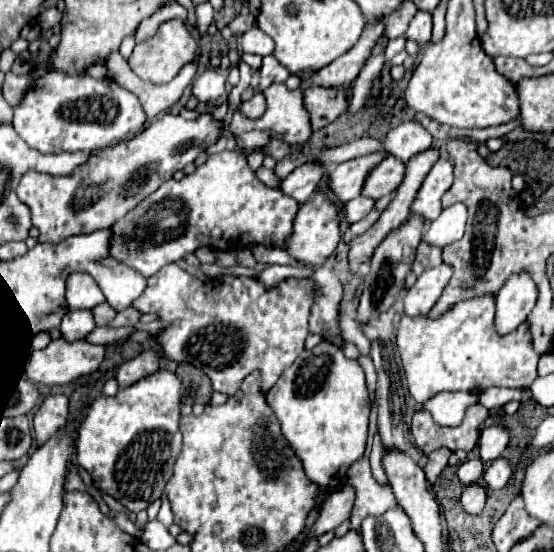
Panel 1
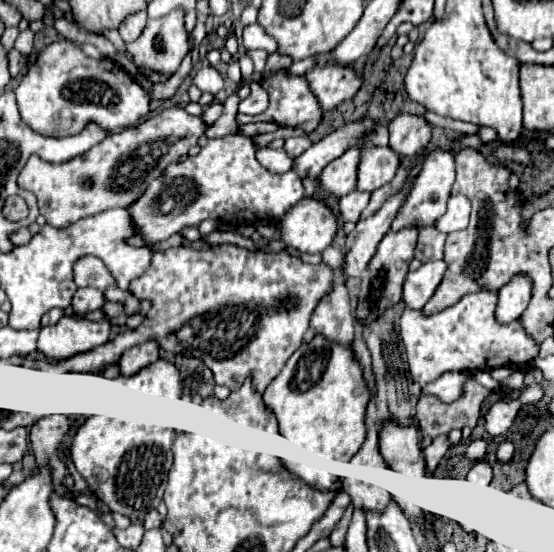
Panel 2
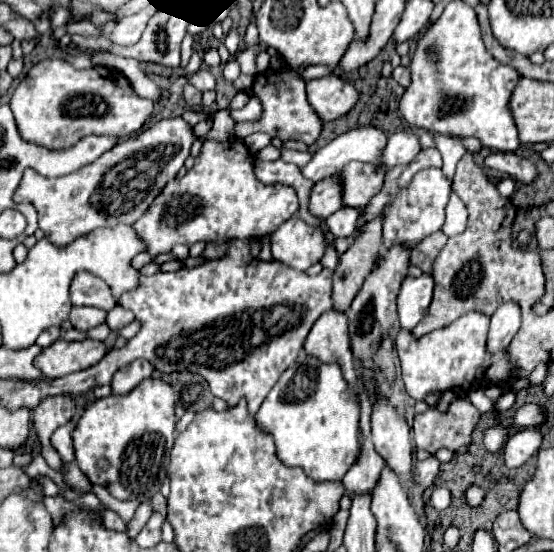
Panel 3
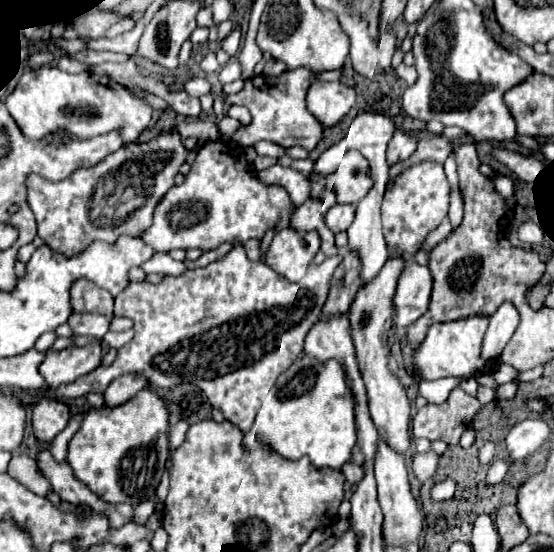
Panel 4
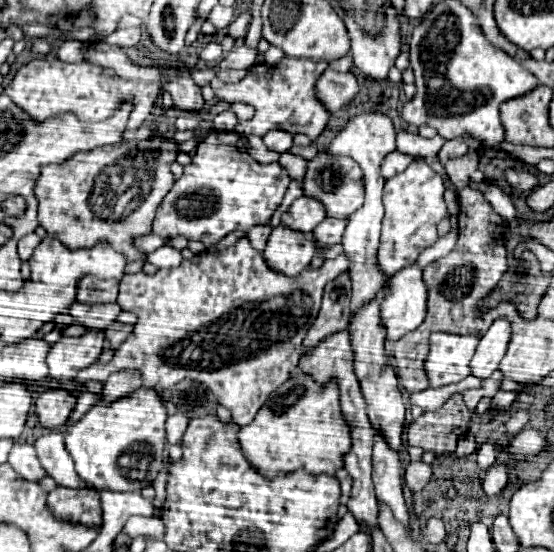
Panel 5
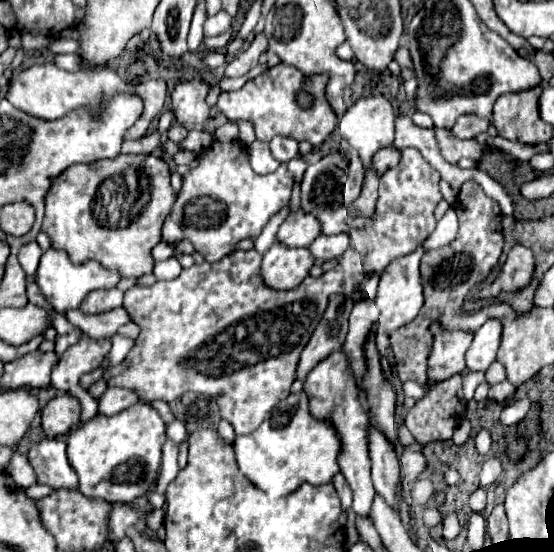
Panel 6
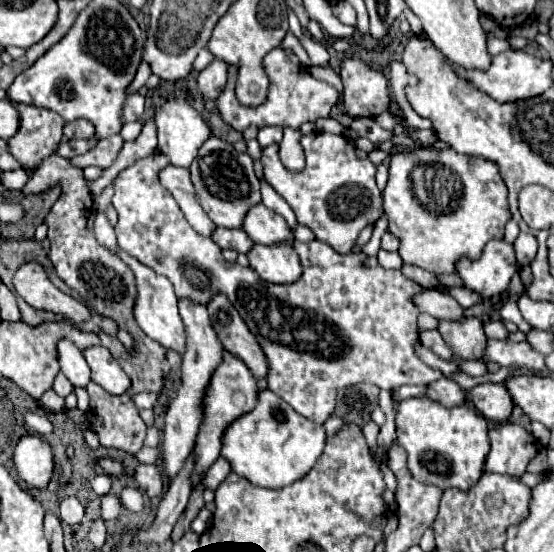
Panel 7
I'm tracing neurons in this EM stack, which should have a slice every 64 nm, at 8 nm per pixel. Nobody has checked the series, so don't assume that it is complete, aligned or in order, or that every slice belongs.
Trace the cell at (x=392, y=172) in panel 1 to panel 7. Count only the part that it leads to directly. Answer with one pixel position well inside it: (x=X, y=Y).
(x=224, y=181)

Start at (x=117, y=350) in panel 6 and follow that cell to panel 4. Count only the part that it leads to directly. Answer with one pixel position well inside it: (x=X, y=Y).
(x=116, y=340)

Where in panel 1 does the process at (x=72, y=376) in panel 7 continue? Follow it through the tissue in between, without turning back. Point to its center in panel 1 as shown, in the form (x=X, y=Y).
(x=515, y=301)

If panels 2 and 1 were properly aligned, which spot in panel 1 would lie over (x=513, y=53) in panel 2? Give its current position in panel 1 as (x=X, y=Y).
(x=509, y=68)

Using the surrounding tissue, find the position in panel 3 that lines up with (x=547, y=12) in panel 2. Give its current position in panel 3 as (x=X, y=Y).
(x=543, y=27)

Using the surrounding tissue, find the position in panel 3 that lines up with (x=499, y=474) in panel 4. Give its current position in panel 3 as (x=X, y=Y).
(x=497, y=482)

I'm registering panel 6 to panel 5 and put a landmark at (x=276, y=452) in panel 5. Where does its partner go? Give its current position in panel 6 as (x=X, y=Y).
(x=278, y=463)

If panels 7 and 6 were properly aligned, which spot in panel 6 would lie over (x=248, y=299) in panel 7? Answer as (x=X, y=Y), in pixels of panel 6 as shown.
(x=307, y=310)

